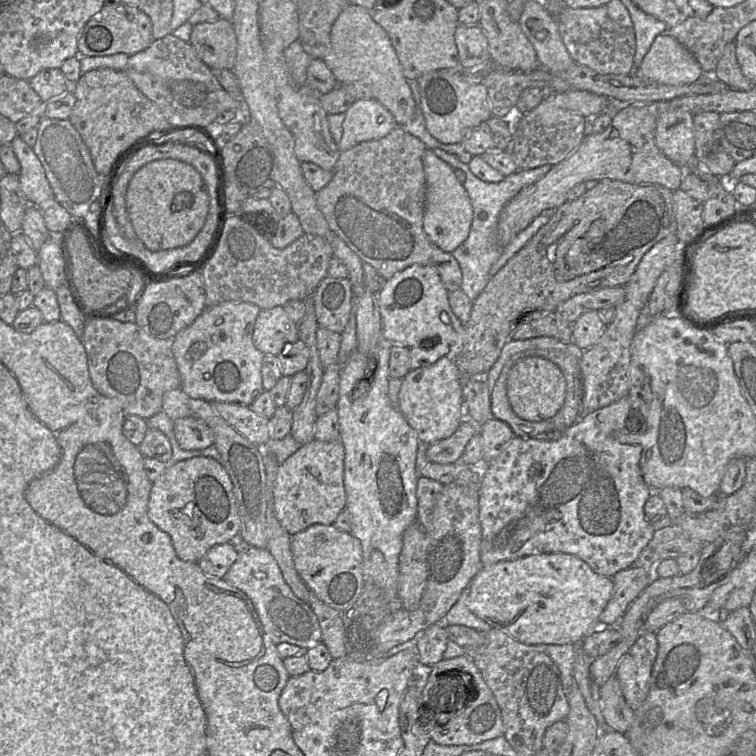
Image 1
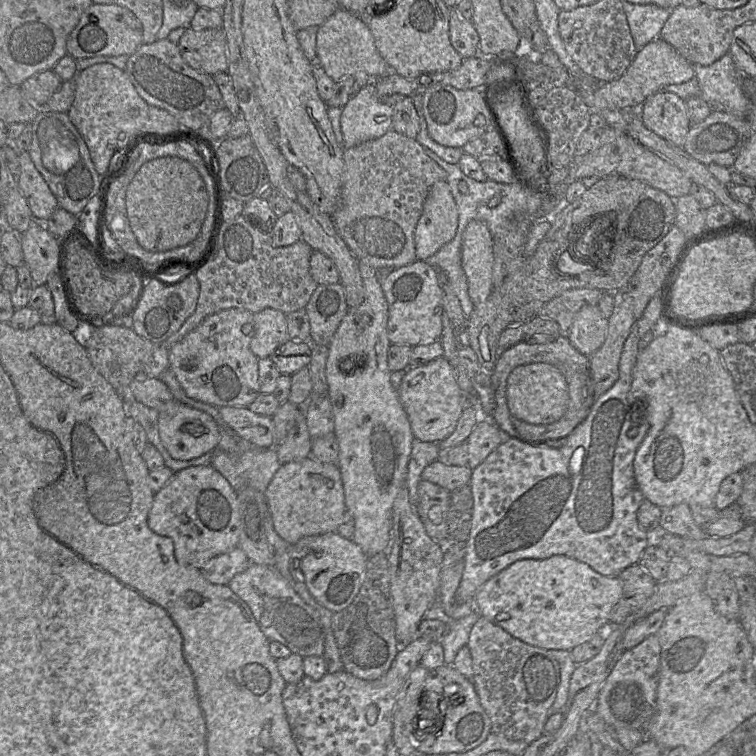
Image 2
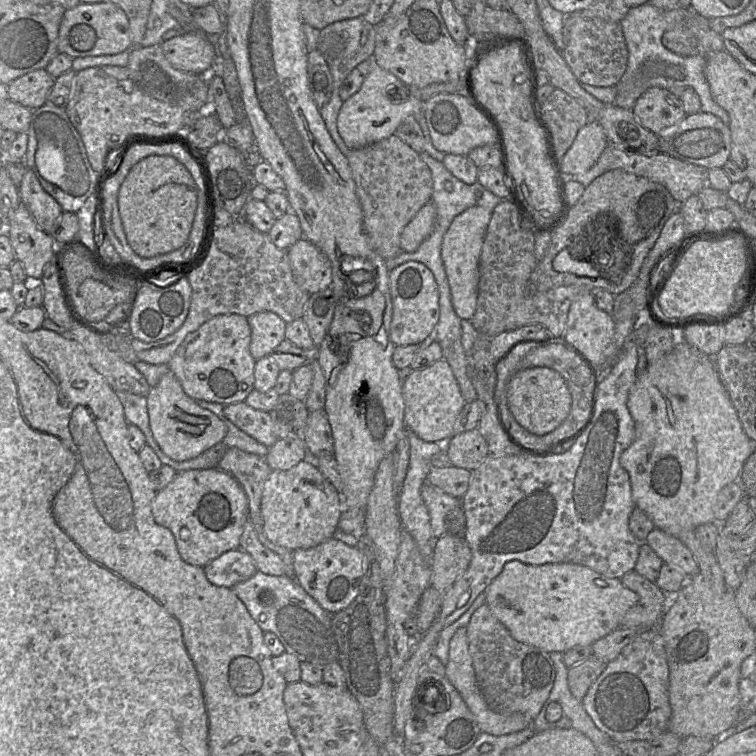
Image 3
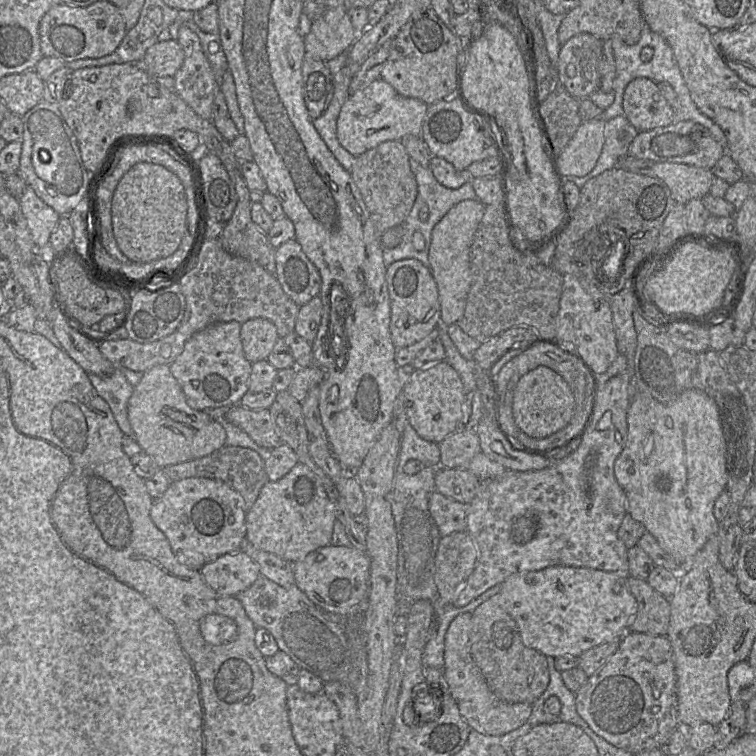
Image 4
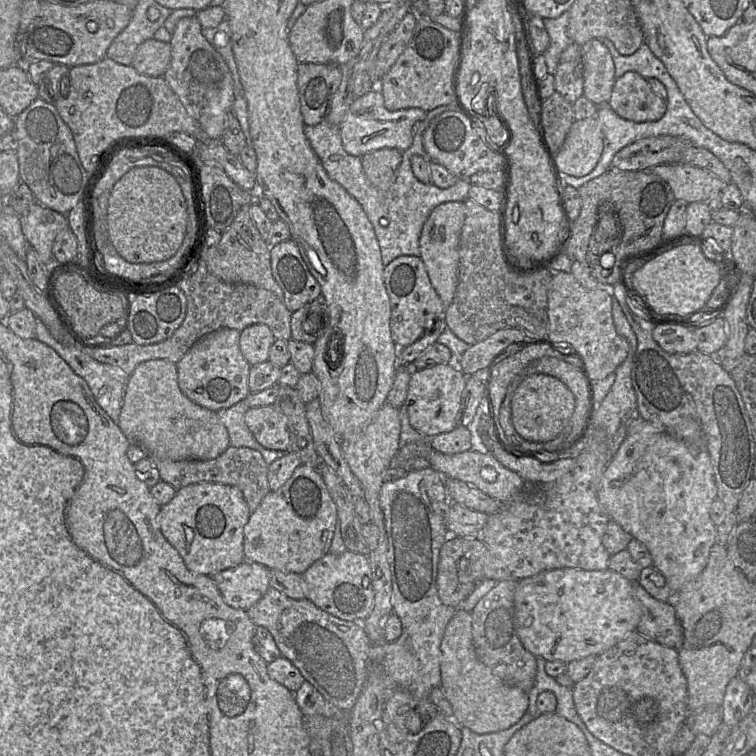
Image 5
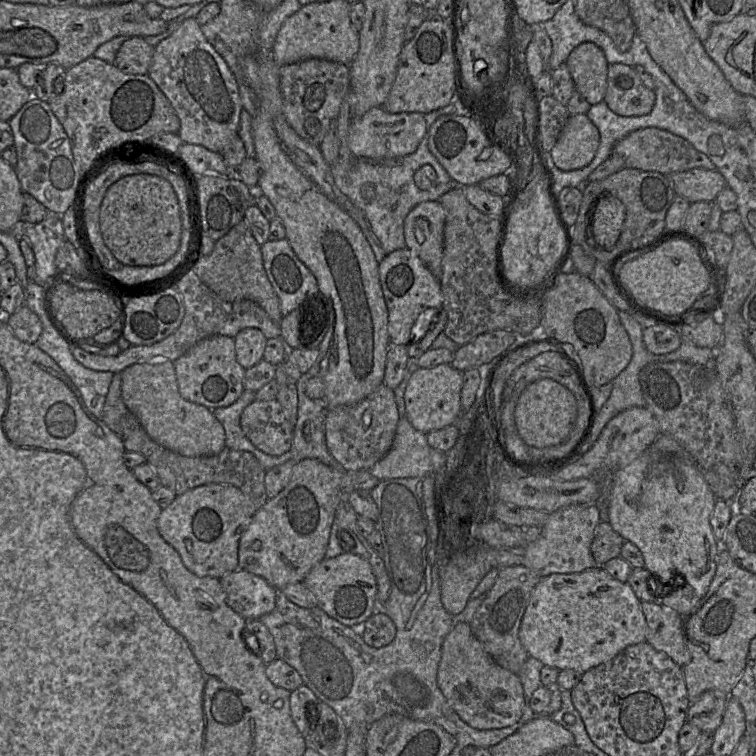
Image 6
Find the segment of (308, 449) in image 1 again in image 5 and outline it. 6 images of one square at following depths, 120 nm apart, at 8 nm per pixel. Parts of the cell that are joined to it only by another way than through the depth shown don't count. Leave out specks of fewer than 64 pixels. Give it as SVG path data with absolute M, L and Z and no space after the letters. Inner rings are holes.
M302 463L278 490L270 490L251 512L244 527L245 560L267 569L302 575L329 552L336 525L336 505L320 472Z

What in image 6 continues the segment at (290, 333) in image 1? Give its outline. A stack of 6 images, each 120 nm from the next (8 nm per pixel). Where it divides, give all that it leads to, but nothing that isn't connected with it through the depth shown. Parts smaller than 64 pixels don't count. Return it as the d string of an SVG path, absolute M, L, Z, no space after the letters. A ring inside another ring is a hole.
M244 328L234 337L237 362L246 370L263 358L267 338L257 328Z

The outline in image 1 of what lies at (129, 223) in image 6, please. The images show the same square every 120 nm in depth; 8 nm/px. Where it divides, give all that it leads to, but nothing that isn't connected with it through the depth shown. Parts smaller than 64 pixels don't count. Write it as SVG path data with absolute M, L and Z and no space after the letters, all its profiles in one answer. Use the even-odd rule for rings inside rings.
M176 159L147 163L131 178L126 209L138 238L152 251L181 247L191 242L203 227L209 211L208 187L191 165Z

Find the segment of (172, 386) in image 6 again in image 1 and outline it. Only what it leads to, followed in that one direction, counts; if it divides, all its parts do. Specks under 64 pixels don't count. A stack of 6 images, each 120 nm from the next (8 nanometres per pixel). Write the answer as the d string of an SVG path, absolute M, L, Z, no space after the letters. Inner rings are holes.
M194 417L173 420L173 431L177 443L183 450L202 450L214 443L212 430Z

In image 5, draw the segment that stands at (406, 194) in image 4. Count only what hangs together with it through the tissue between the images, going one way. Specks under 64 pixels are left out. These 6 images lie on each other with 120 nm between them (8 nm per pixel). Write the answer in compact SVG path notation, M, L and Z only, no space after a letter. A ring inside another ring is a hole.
M382 148L361 157L363 171L378 191L386 193L394 183L402 153L396 148Z

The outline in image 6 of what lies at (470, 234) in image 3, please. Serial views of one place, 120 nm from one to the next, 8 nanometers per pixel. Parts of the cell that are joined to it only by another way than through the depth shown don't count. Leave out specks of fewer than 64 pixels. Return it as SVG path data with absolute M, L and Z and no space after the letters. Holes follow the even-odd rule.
M438 200L418 204L408 213L404 220L406 247L416 252L439 281L442 275L444 224L445 211Z

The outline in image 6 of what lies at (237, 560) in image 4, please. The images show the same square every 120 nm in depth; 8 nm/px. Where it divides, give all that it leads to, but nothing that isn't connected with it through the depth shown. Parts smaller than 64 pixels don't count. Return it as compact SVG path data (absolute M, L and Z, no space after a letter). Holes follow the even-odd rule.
M238 568L220 580L228 606L245 620L257 620L275 608L278 590L262 577Z

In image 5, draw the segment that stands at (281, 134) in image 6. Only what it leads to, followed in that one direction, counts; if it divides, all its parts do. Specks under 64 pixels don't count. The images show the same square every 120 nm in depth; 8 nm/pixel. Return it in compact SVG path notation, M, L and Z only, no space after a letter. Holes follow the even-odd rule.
M454 104L442 105L427 112L426 119L417 127L412 145L402 153L402 161L396 171L395 181L386 193L378 191L369 182L362 168L361 157L352 156L344 150L339 126L333 126L327 120L323 120L315 126L304 125L304 134L328 176L343 186L359 202L366 213L374 228L384 266L398 256L420 256L419 238L432 210L442 203L465 201L469 198L468 193L471 186L469 180L458 179L451 187L441 189L433 183L420 182L411 167L411 158L414 155L432 160L424 150L423 133L430 122L445 111L456 111Z

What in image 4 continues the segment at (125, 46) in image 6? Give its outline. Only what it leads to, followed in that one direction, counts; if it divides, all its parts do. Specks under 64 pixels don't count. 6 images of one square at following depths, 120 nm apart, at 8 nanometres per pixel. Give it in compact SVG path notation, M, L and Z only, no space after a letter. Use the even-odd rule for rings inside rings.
M177 40L157 42L147 49L141 65L160 79L172 79L184 61L184 51Z

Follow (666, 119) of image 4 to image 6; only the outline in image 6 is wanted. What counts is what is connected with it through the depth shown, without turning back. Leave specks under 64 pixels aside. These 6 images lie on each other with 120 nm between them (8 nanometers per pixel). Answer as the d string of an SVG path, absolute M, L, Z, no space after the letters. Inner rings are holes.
M623 63L609 64L604 101L621 116L643 116L651 112L655 93L641 81L634 68Z

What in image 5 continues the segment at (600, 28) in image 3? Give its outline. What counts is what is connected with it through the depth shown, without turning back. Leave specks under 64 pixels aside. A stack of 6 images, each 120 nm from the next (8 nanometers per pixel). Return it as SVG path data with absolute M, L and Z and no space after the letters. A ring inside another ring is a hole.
M572 43L560 55L560 59L554 73L555 91L573 104L583 96L583 60L581 46Z

